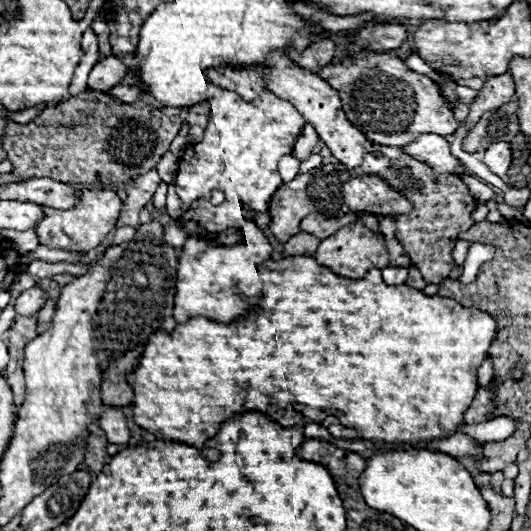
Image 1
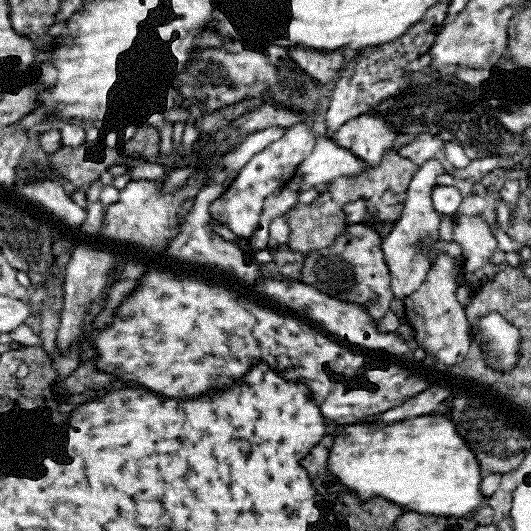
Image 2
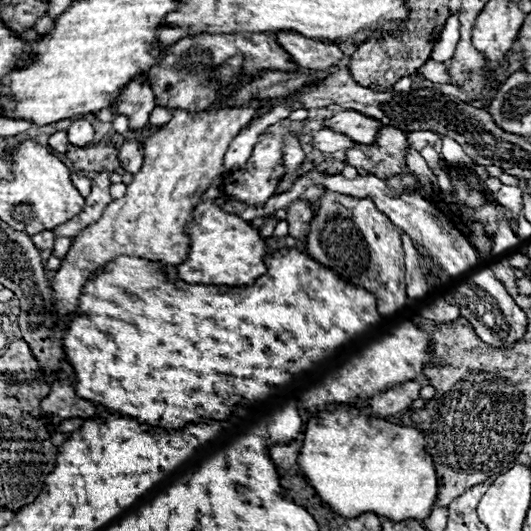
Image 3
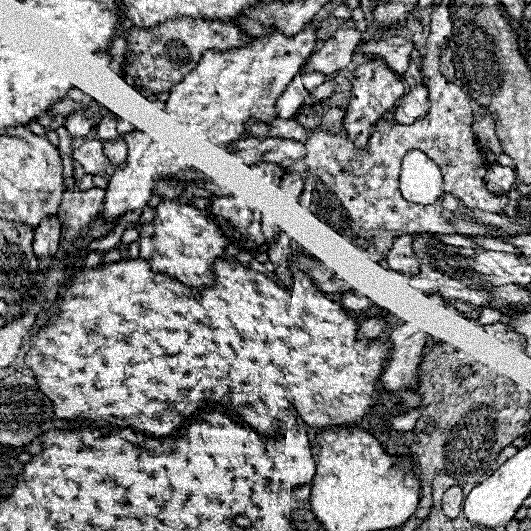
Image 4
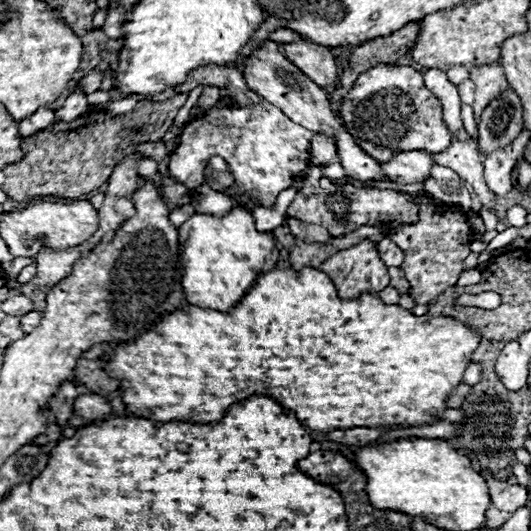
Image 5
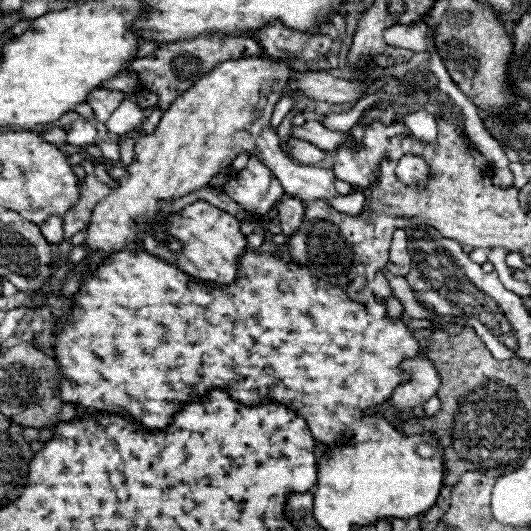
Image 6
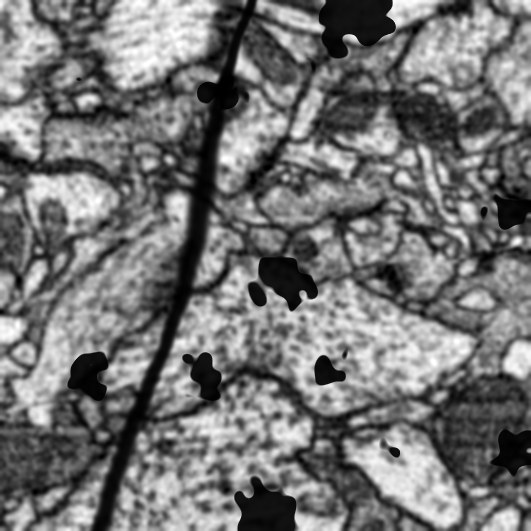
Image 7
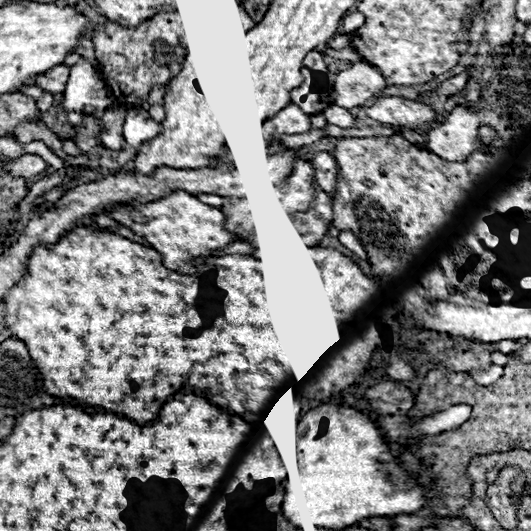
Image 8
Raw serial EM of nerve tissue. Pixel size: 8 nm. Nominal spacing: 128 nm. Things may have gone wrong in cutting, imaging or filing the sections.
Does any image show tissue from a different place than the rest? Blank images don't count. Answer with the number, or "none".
none

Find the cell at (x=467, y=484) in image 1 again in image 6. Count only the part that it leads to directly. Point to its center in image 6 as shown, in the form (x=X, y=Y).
(x=365, y=470)

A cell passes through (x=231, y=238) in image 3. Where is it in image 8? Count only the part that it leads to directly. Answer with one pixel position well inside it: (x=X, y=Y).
(x=185, y=231)

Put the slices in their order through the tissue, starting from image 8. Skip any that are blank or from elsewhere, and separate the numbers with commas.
8, 4, 6, 3, 2, 7, 5, 1

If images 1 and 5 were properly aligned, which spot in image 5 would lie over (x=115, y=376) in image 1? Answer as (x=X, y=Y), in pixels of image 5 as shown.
(x=114, y=361)

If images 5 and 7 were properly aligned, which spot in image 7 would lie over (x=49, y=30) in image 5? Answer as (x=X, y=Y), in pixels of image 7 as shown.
(x=42, y=17)

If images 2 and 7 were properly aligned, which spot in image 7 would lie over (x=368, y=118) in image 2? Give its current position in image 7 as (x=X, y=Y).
(x=341, y=110)

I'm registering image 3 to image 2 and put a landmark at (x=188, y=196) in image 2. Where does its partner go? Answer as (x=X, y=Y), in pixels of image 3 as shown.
(x=196, y=181)

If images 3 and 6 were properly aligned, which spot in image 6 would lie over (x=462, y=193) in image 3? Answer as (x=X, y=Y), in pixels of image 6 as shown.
(x=461, y=181)

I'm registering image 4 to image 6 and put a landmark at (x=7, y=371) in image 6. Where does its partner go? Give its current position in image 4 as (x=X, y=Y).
(x=4, y=395)

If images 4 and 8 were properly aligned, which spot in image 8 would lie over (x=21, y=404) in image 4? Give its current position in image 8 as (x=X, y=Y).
(x=12, y=377)

